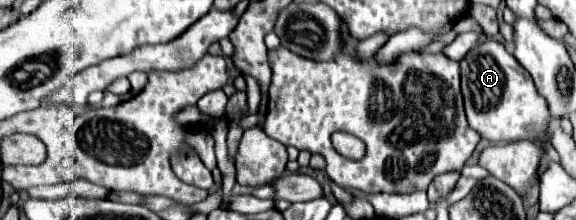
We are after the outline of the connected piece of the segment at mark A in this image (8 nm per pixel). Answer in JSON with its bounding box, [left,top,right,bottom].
[461,41,549,143]

